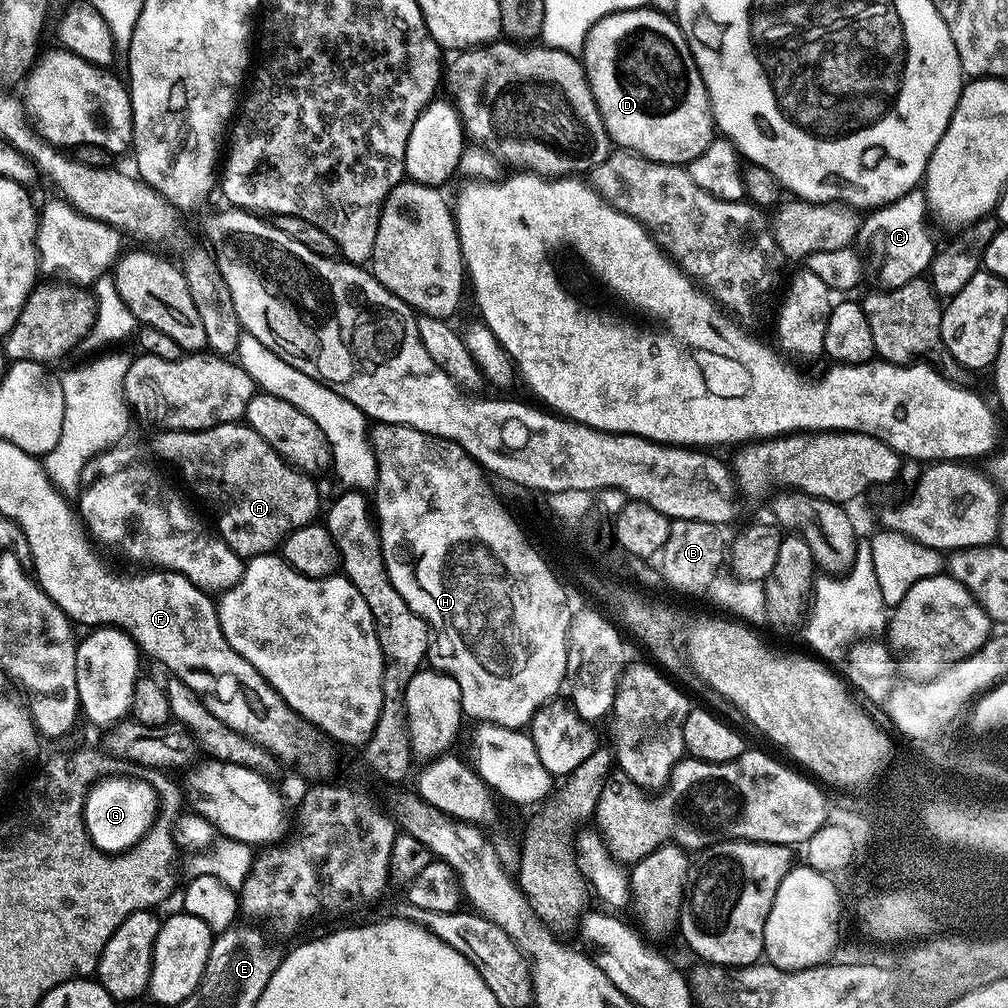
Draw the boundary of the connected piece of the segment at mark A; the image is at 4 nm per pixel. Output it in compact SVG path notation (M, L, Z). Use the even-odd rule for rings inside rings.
M237 422L234 424L219 424L213 428L203 428L197 432L186 432L183 430L164 430L159 433L160 437L156 440L155 455L161 461L169 460L178 471L184 475L184 480L205 500L206 503L212 507L212 512L216 515L216 524L214 523L215 531L226 542L226 546L230 546L230 550L234 550L234 554L238 554L241 558L251 558L253 556L266 556L275 553L277 549L283 545L284 539L289 532L298 530L302 526L313 523L317 519L316 511L320 508L320 492L316 489L316 484L311 475L307 472L300 471L299 468L288 463L287 460L282 459L273 448L266 443L261 436L248 427L247 423Z

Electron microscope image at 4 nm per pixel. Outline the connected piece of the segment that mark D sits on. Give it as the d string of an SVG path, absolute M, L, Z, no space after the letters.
M645 6L634 10L622 10L602 18L592 27L584 43L582 63L584 65L584 73L588 76L589 93L592 99L595 100L596 108L600 111L601 121L606 126L608 136L617 149L637 152L639 156L645 156L647 160L653 160L659 164L687 166L694 158L698 158L698 154L702 154L702 150L706 150L706 146L710 146L710 142L714 139L712 103L708 97L706 86L702 82L702 74L692 57L688 39L684 37L684 32L680 29L680 25L676 23L669 13L662 12L651 6Z

